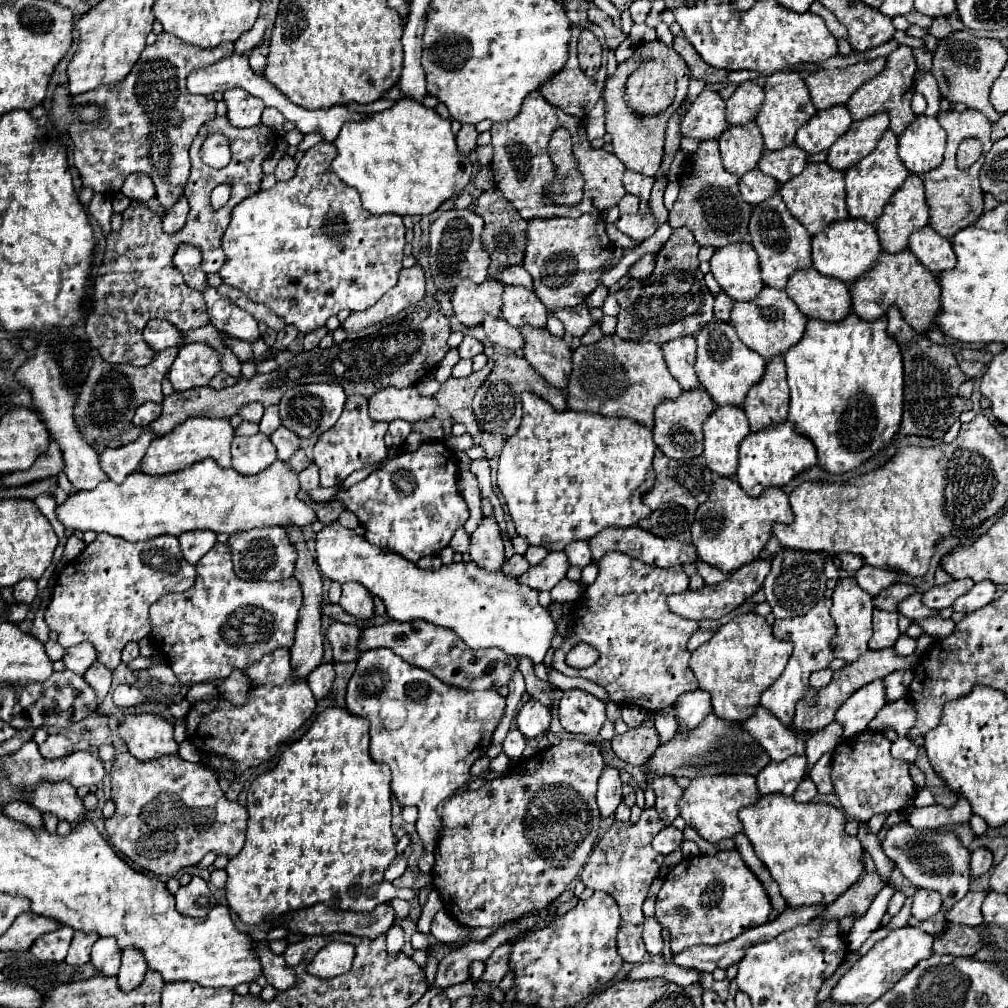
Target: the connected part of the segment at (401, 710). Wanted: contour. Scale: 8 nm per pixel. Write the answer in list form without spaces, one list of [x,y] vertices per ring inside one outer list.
[[[375,648],[363,652],[357,660],[357,668],[347,684],[347,710],[369,720],[369,754],[375,762],[383,762],[391,768],[391,790],[397,802],[401,806],[415,806],[419,810],[417,834],[423,840],[423,848],[433,852],[441,836],[441,818],[437,816],[435,808],[469,782],[469,770],[473,762],[491,746],[491,736],[499,724],[499,714],[503,714],[503,696],[499,696],[497,690],[469,692],[457,686],[449,686],[427,670],[405,662],[393,650]]]

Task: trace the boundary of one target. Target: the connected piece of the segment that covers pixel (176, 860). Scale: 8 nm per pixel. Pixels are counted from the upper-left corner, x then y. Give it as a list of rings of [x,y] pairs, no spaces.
[[[129,752],[119,754],[119,756],[115,756],[113,768],[111,768],[111,800],[115,802],[115,814],[113,814],[109,820],[105,820],[105,830],[107,830],[107,834],[109,834],[109,842],[113,842],[113,846],[115,846],[117,850],[121,850],[127,858],[131,858],[135,864],[139,864],[141,868],[145,868],[145,870],[149,870],[149,872],[153,872],[153,874],[157,874],[157,876],[159,876],[159,874],[171,876],[171,874],[179,872],[181,868],[193,866],[193,864],[197,864],[207,852],[215,852],[217,856],[223,854],[223,856],[233,858],[233,856],[237,856],[237,854],[241,852],[241,848],[243,848],[243,844],[245,844],[247,808],[225,798],[223,790],[219,788],[219,780],[217,780],[215,772],[213,772],[209,766],[205,766],[205,764],[191,764],[191,762],[187,762],[187,760],[179,758],[179,756],[165,756],[165,758],[159,758],[159,760],[155,760],[155,762],[139,762],[139,760],[133,758]]]

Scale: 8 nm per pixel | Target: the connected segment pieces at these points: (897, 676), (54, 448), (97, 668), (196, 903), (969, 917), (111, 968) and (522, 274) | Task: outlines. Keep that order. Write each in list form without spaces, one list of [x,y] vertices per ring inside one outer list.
[[[897,670],[897,672],[891,672],[883,680],[885,682],[885,698],[887,698],[887,702],[895,702],[899,698],[905,698],[911,680],[913,680],[913,670]]]
[[[51,442],[49,450],[45,454],[41,454],[37,458],[37,462],[29,470],[7,474],[7,476],[1,478],[1,484],[5,484],[5,486],[19,486],[19,484],[25,484],[25,482],[41,480],[41,478],[51,478],[51,476],[57,476],[59,472],[63,472],[63,468],[65,468],[63,454],[59,450],[57,442]]]
[[[97,660],[97,662],[93,662],[93,666],[87,670],[87,674],[83,674],[83,678],[85,678],[87,684],[97,692],[99,702],[103,702],[105,694],[107,694],[109,688],[111,688],[111,670]]]
[[[193,876],[193,880],[187,886],[181,886],[175,894],[177,900],[177,910],[183,916],[191,916],[191,918],[203,918],[209,914],[211,906],[213,906],[213,896],[211,896],[211,888],[209,884],[199,878]]]
[[[969,892],[961,902],[957,902],[951,910],[943,910],[943,916],[947,922],[953,924],[967,924],[967,926],[979,926],[983,922],[981,916],[981,902],[985,900],[985,892]]]
[[[99,938],[91,952],[91,962],[105,976],[115,976],[121,964],[121,950],[117,950],[117,942],[113,938]]]
[[[509,266],[501,270],[501,282],[503,284],[511,284],[511,286],[525,286],[529,290],[533,290],[533,278],[527,274],[525,268],[521,266]]]

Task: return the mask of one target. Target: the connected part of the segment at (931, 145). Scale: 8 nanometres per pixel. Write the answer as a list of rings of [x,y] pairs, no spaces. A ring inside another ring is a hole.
[[[917,116],[915,122],[899,136],[899,158],[911,174],[923,176],[943,162],[945,130],[937,118]]]

